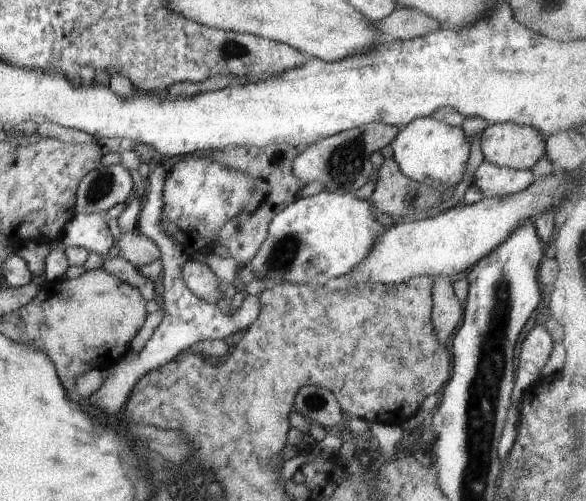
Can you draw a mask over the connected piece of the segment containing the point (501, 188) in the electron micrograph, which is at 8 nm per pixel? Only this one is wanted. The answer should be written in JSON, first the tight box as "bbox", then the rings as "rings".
{"bbox":[473,160,534,198],"rings":[[[485,160],[475,170],[473,180],[484,198],[517,194],[534,182],[531,169],[500,167]]]}

